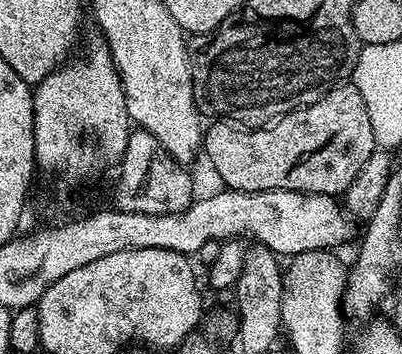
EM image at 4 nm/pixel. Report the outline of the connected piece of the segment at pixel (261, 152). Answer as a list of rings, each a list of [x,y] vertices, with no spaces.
[[[353,84],[332,86],[321,100],[276,118],[262,128],[240,128],[215,120],[203,131],[202,153],[228,190],[304,190],[307,194],[346,194],[361,164],[377,149],[365,96]]]

